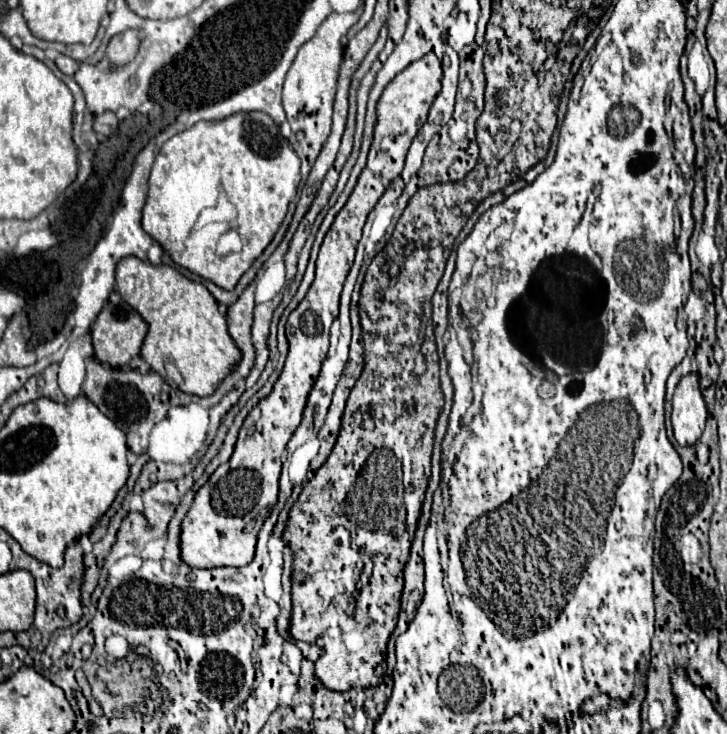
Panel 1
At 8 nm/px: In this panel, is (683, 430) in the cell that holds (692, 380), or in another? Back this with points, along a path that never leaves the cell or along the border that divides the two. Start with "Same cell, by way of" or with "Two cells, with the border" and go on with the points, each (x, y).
Same cell, by way of (684, 406)

